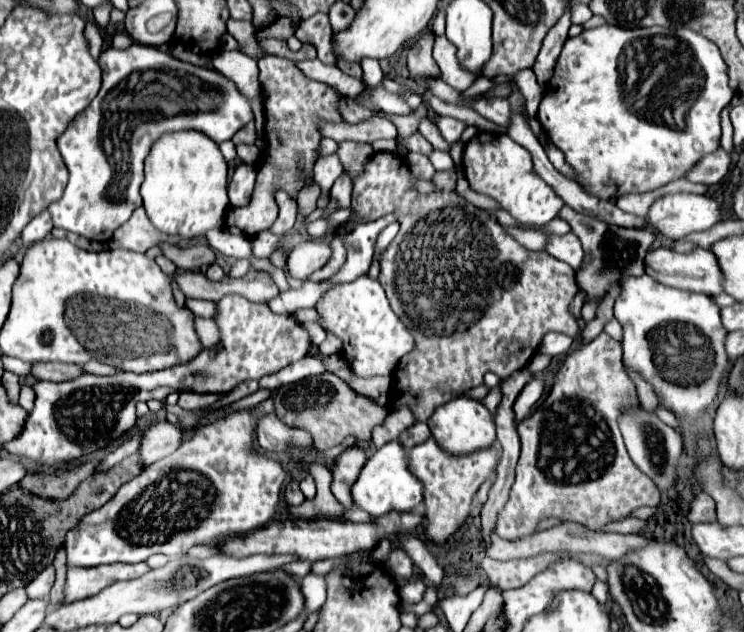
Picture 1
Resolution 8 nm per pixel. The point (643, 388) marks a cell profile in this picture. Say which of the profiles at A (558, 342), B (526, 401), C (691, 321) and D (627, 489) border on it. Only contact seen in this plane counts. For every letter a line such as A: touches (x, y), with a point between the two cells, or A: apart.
A: apart
B: apart
C: touches (645, 379)
D: touches (631, 383)

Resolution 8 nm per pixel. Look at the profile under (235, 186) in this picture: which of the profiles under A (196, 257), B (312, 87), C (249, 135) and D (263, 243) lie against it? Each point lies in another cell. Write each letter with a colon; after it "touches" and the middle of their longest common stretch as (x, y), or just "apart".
A: apart
B: touches (252, 192)
C: apart
D: apart

